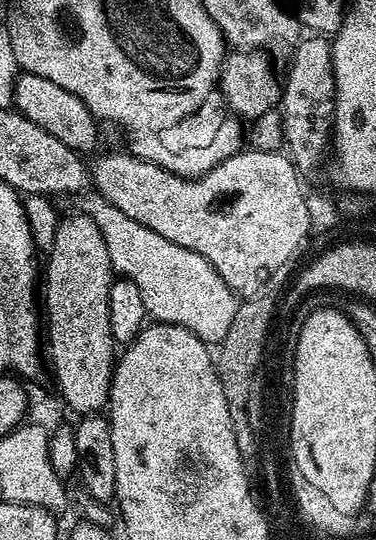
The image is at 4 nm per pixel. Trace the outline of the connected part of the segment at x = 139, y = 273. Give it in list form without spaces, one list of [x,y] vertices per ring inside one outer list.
[[[94,190],[76,195],[74,200],[79,207],[76,209],[97,224],[97,230],[105,240],[105,250],[109,252],[112,273],[118,274],[124,280],[131,280],[133,286],[137,286],[137,290],[141,292],[141,302],[145,302],[145,310],[152,321],[187,328],[208,346],[222,344],[225,334],[229,334],[229,326],[233,323],[233,314],[237,314],[240,301],[234,290],[225,282],[225,278],[221,278],[221,274],[213,270],[213,266],[205,257],[193,250],[185,250],[185,246],[177,246],[177,242],[169,242],[169,238],[141,226],[141,222],[133,222],[133,218],[121,214],[117,206],[110,204]]]

